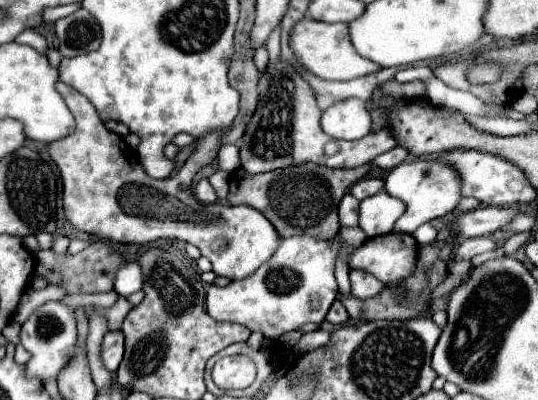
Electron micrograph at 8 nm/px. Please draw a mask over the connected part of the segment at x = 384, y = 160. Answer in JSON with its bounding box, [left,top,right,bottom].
[373,146,407,170]

